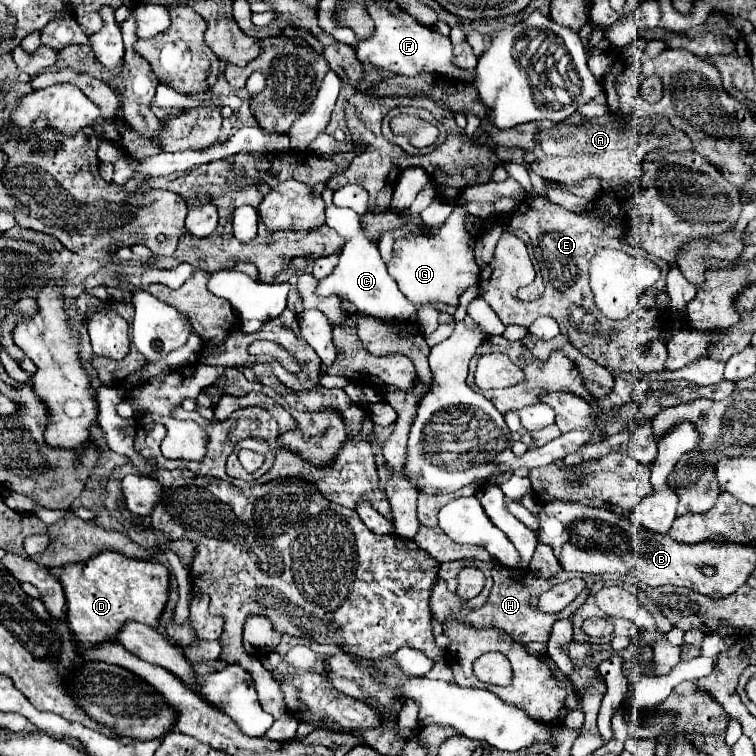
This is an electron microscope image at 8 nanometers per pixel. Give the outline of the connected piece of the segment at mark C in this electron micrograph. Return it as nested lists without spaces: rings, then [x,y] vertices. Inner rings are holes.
[[[337,205],[325,207],[325,217],[327,217],[325,223],[329,227],[333,227],[339,235],[343,235],[347,239],[347,245],[345,245],[345,251],[339,257],[339,265],[333,271],[333,275],[319,281],[317,293],[321,297],[327,297],[331,293],[339,295],[339,297],[345,297],[357,307],[359,313],[367,313],[367,315],[373,315],[377,319],[393,319],[393,321],[399,321],[399,319],[405,321],[407,317],[415,319],[417,317],[415,305],[405,301],[397,283],[393,283],[393,279],[387,275],[387,267],[381,261],[377,245],[369,243],[369,239],[363,235],[361,223],[359,223],[361,217],[355,211],[343,209],[343,207],[337,207]]]

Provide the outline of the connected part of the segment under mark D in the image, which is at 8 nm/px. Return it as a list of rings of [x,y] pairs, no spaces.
[[[105,551],[105,553],[89,559],[87,563],[63,567],[59,581],[61,581],[65,597],[67,597],[67,621],[71,625],[71,631],[75,633],[79,643],[85,645],[87,649],[97,647],[101,643],[117,641],[117,633],[123,629],[123,625],[127,621],[139,621],[149,627],[157,627],[159,617],[169,599],[169,571],[165,565],[161,565],[157,561],[129,559],[117,551]]]

